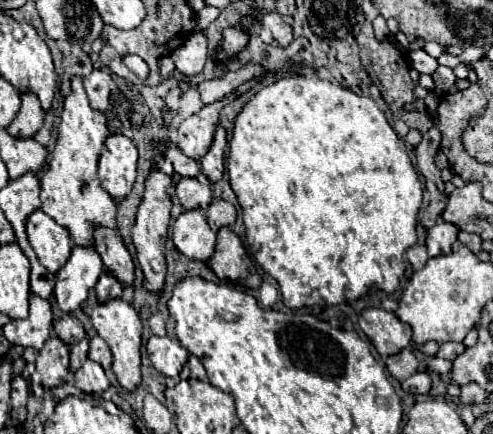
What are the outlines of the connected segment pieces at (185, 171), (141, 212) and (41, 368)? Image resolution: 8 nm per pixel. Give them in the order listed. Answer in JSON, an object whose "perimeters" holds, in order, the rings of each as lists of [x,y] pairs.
{"perimeters":[[[[163,142],[152,143],[152,147],[162,149],[163,153],[166,153],[166,159],[174,165],[176,175],[180,175],[180,177],[198,177],[200,175],[200,163],[186,157],[178,147],[170,149]]],[[[152,171],[148,181],[146,181],[146,191],[142,197],[142,203],[136,213],[136,225],[132,227],[132,241],[136,245],[138,261],[144,271],[144,283],[148,291],[160,291],[164,287],[164,277],[166,277],[166,259],[164,259],[164,241],[166,241],[166,231],[168,231],[168,221],[170,221],[170,187],[172,179],[164,175],[162,171]]],[[[50,337],[40,349],[35,361],[35,371],[31,381],[45,388],[58,387],[68,375],[70,349],[58,337]]]]}

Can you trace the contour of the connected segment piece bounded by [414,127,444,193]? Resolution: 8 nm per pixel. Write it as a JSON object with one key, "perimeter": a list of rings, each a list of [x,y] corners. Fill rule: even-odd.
{"perimeter":[[[432,127],[428,133],[422,135],[420,145],[414,147],[414,155],[416,155],[418,171],[426,179],[432,179],[436,183],[439,192],[443,193],[444,182],[440,179],[440,169],[434,165],[434,157],[438,153],[438,145],[440,145],[440,131],[436,127]]]}

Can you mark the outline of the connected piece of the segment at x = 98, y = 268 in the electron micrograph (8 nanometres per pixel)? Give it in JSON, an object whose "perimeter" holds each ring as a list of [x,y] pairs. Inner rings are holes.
{"perimeter":[[[74,247],[66,265],[56,273],[54,299],[64,313],[76,311],[104,271],[94,247]]]}

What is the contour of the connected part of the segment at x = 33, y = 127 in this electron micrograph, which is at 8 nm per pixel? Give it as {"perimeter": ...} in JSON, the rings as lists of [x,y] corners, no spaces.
{"perimeter":[[[24,93],[22,107],[20,107],[16,119],[10,123],[8,133],[12,137],[32,139],[36,135],[36,131],[42,127],[42,123],[44,123],[44,111],[40,107],[40,101],[32,93]]]}

